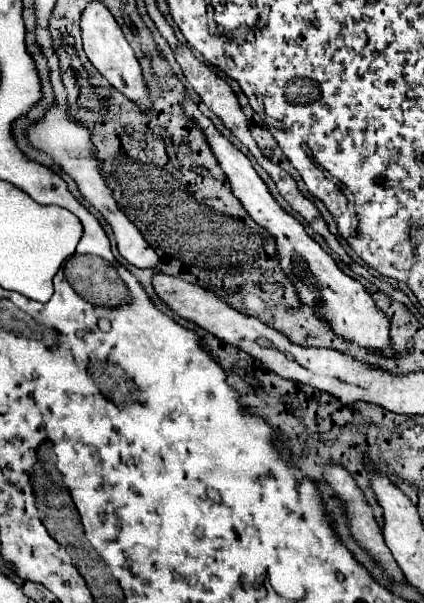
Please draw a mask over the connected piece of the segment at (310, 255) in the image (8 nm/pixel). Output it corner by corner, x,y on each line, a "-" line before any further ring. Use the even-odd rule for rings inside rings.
189,96
185,98
183,110
187,112
187,116
191,116
203,128
203,132
205,132
209,144
211,144
211,150
215,152
215,158
219,160
223,172
229,178
231,190
243,202
243,206
247,208
251,218
259,226
267,228
267,232
271,232
271,236
275,236
275,240
279,244
281,268
287,270
287,276
291,276
303,304
319,308
319,314
327,316
329,324
343,338
347,338
351,342
357,342
359,346
371,346
371,348
379,348
383,354
391,354
391,350
389,350
389,320
383,316
383,312
379,308
375,308
375,302
365,292
365,288
357,280
343,274
339,270
339,266
335,264
335,260
313,238
307,236
301,222
295,220
289,212
285,212
275,202
275,198
271,196
267,184
259,178
259,174
251,166
249,158
243,152
239,152
227,138
223,138
219,134
219,130
213,126
213,122
199,112
197,104

